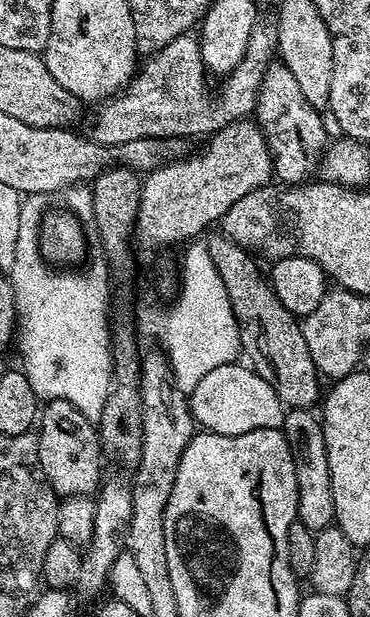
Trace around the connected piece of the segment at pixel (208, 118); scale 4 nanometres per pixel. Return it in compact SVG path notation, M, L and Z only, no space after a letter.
M259 17L256 25L252 25L252 33L248 37L248 49L244 65L238 67L230 75L221 80L222 88L213 95L206 88L208 72L202 60L202 44L193 34L187 33L176 37L176 41L168 41L164 49L145 56L146 64L137 68L136 74L124 90L117 97L103 102L94 119L94 128L88 131L89 138L96 143L103 143L106 147L115 147L124 141L136 141L137 139L185 139L190 135L213 136L215 131L224 129L230 123L236 123L240 119L253 116L260 93L261 82L264 81L265 71L271 63L275 62L278 50L278 20L277 18Z

